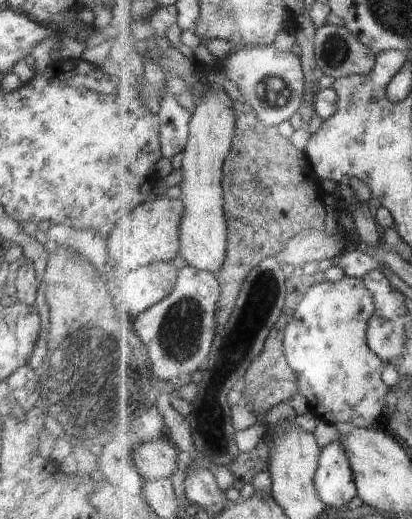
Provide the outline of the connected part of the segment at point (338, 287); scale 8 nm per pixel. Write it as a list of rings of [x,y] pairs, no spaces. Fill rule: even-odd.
[[[346,276],[344,280],[338,280],[338,282],[324,281],[322,283],[316,283],[306,295],[306,298],[299,306],[299,310],[296,311],[296,318],[292,320],[290,326],[288,326],[287,335],[285,336],[285,348],[287,349],[287,359],[290,366],[294,369],[294,372],[298,374],[300,378],[300,391],[308,400],[308,406],[310,410],[318,416],[321,420],[328,421],[332,424],[339,425],[341,423],[352,423],[356,428],[374,428],[380,429],[376,424],[382,420],[382,416],[386,416],[386,406],[388,406],[388,394],[390,394],[390,388],[388,384],[384,382],[384,370],[386,366],[389,366],[389,362],[386,362],[383,358],[380,358],[379,354],[376,354],[372,350],[368,340],[368,329],[372,317],[375,315],[377,309],[376,296],[370,288],[366,285],[365,278],[354,278],[354,276]]]

